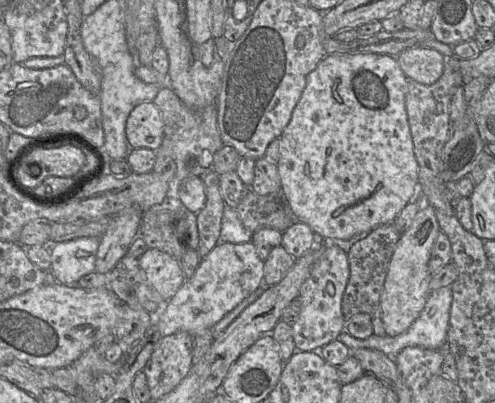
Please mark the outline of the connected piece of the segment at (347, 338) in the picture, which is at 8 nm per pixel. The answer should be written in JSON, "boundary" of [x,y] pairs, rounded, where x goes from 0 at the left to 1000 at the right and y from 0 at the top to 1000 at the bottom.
{"boundary":[[[909,710],[887,715],[869,725],[861,754],[842,792],[812,829],[796,836],[784,831],[768,836],[752,829],[739,841],[721,841],[709,834],[699,809],[685,829],[681,844],[699,856],[707,871],[739,864],[774,873],[786,888],[798,891],[808,871],[820,861],[853,861],[859,866],[901,864],[909,767],[913,752],[913,717]]]}

